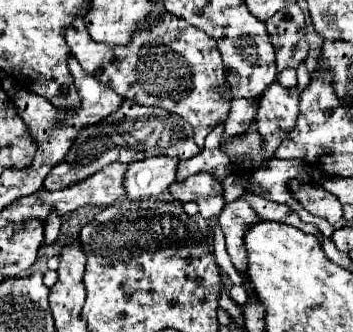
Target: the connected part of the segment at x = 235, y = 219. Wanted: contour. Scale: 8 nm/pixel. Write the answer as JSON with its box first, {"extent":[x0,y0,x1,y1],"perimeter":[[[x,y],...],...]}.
{"extent":[219,199,259,273],"perimeter":[[[239,199],[233,203],[227,203],[219,215],[219,225],[227,239],[227,251],[231,255],[235,269],[241,273],[245,273],[245,269],[247,269],[247,263],[245,263],[247,253],[245,253],[241,237],[243,237],[247,225],[253,225],[253,221],[257,223],[259,217],[255,215],[255,211],[249,207],[247,201],[239,201]]]}

